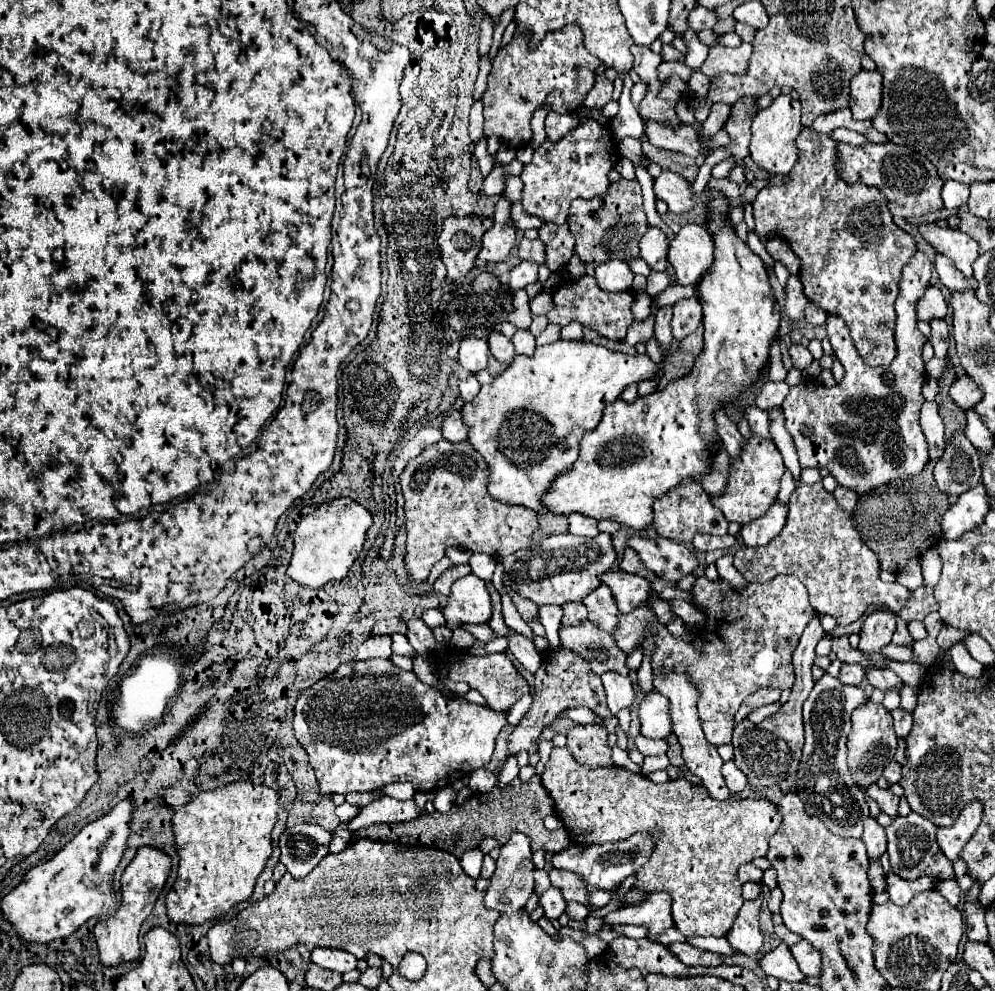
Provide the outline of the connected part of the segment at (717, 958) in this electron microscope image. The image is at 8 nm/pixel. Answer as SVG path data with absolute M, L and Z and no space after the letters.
M673 943L669 945L669 951L685 965L693 967L693 965L705 965L705 967L717 967L723 963L723 957L711 951L703 951L693 947L691 943Z

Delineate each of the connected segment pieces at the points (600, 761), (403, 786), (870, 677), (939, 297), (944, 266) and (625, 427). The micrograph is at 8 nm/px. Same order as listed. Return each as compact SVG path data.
M577 725L567 733L567 749L585 767L609 767L613 765L613 759L607 737L609 731L601 725Z
M392 783L384 786L381 791L384 795L398 799L409 800L413 799L415 790L410 783Z
M867 667L865 673L867 673L867 675L865 675L867 681L869 681L873 687L879 687L879 689L883 689L883 691L887 691L889 687L899 687L899 685L901 685L901 679L899 679L893 671L889 671L889 669Z
M927 289L927 293L921 297L917 303L917 317L919 321L931 321L935 317L945 317L947 315L947 303L943 299L943 293L939 289Z
M935 253L935 269L939 275L939 281L949 289L949 291L963 291L963 289L977 289L977 281L967 281L961 271L949 261L947 257L941 257Z
M713 193L711 199L707 201L707 205L709 205L709 231L713 233L713 239L715 239L715 261L713 261L713 265L709 267L709 271L703 275L701 283L697 285L697 295L699 295L699 301L701 301L701 305L703 305L703 327L705 327L705 333L703 333L703 335L705 335L703 353L695 359L695 365L693 365L691 373L687 373L685 377L679 377L679 379L669 381L667 387L665 387L663 391L655 391L655 393L651 393L651 395L637 397L633 403L627 403L627 401L623 401L623 399L617 399L617 401L613 401L613 403L609 403L609 405L605 407L603 419L601 419L601 423L597 425L597 429L585 433L585 437L583 437L583 441L581 441L581 453L579 453L579 459L575 461L575 465L573 465L567 473L559 475L559 477L553 481L553 485L549 487L549 491L545 493L545 507L547 507L549 511L565 513L565 515L569 515L569 513L583 513L583 515L593 517L593 519L597 519L597 521L601 521L601 519L613 519L613 521L617 521L617 523L621 523L621 525L625 525L625 527L631 527L631 529L647 529L647 527L653 523L653 509L651 509L651 507L653 507L653 501L657 501L657 497L665 495L669 489L677 487L677 485L679 485L681 481L685 481L685 479L701 481L705 475L711 473L711 461L713 461L715 449L719 447L719 441L713 437L713 435L719 435L719 433L717 433L717 423L715 423L715 411L717 411L717 409L723 409L725 401L735 401L735 399L739 399L739 397L741 397L741 395L743 395L743 393L763 375L763 369L765 369L765 365L769 363L769 349L771 349L771 343L773 343L775 337L779 337L781 309L779 309L775 297L771 295L773 291L771 291L769 277L767 277L767 269L765 269L761 257L755 255L755 253L747 247L747 243L743 243L741 239L737 239L735 229L731 229L731 227L727 225L727 221L725 221L725 219L727 219L727 211L729 211L727 199L721 197L719 193Z

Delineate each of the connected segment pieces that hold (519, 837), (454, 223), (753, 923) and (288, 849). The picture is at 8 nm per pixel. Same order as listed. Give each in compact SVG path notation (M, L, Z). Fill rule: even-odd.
M513 833L509 843L505 843L499 851L497 869L491 877L491 885L487 887L485 905L489 909L497 909L499 913L517 913L525 907L529 895L533 893L533 861L531 861L531 841L523 833Z
M447 217L443 221L439 249L451 281L461 281L475 267L481 237L491 225L493 221L487 217Z
M763 893L753 901L745 901L731 931L727 933L731 947L743 955L749 955L749 957L759 955L763 941L765 941L759 931L761 903L763 903Z
M295 825L281 835L281 863L295 879L301 879L311 873L311 869L317 867L317 863L329 853L331 839L333 833L325 831L319 825Z

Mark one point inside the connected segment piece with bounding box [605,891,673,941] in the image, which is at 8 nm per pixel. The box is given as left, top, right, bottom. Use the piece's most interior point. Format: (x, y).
(654, 914)

